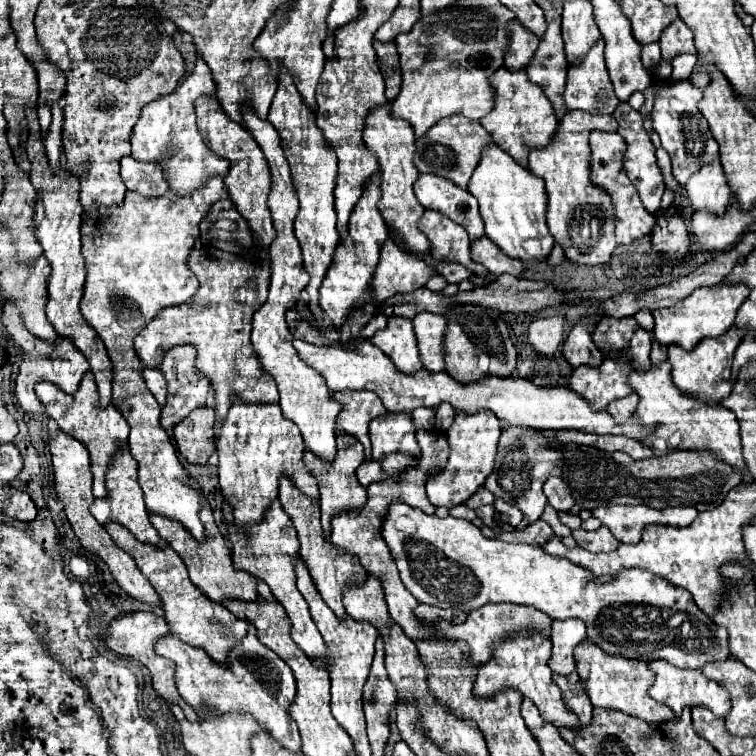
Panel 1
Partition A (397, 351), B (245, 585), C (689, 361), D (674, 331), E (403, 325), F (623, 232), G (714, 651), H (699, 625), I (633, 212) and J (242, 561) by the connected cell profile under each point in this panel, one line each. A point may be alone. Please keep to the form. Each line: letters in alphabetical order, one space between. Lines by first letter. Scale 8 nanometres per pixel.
A E
B
C
D
F I
G H
J

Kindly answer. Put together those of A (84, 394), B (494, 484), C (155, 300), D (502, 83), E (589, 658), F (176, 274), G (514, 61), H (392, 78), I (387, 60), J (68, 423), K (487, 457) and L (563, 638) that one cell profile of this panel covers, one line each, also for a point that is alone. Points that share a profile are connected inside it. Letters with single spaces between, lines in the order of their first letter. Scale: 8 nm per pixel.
A J
B
C F
D
E
G
H I
K
L

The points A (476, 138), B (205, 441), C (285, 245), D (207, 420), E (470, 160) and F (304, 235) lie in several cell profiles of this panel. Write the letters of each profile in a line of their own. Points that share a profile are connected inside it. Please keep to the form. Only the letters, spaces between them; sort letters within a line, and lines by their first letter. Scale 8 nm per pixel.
A E
B D
C
F

